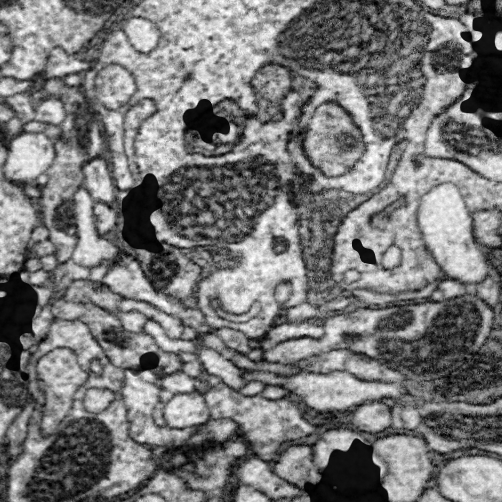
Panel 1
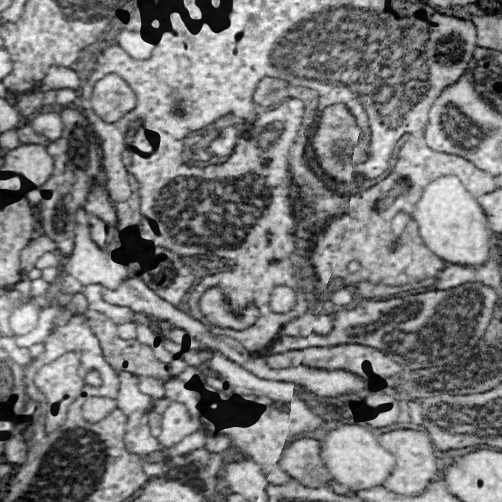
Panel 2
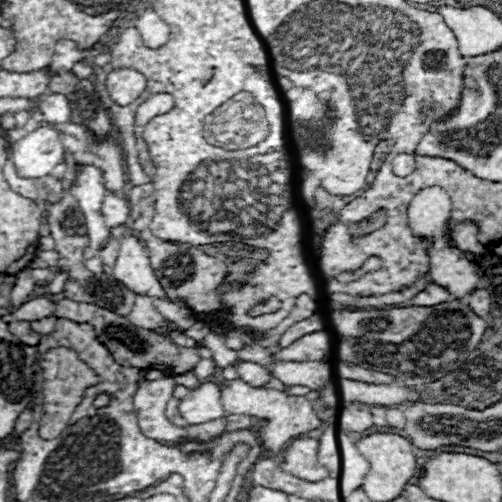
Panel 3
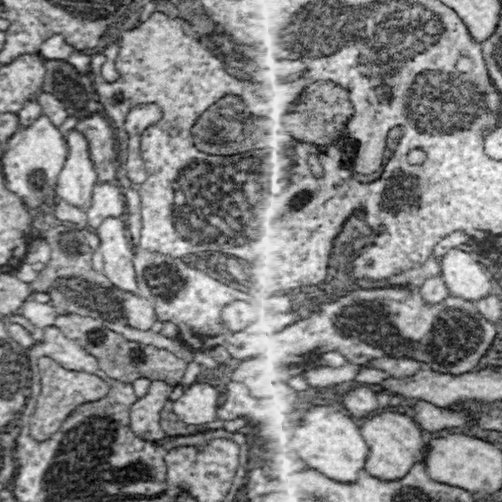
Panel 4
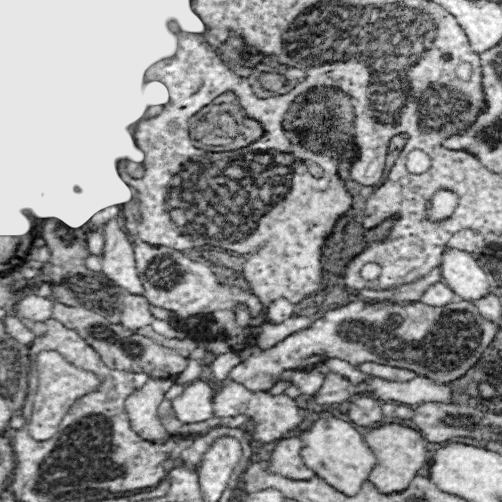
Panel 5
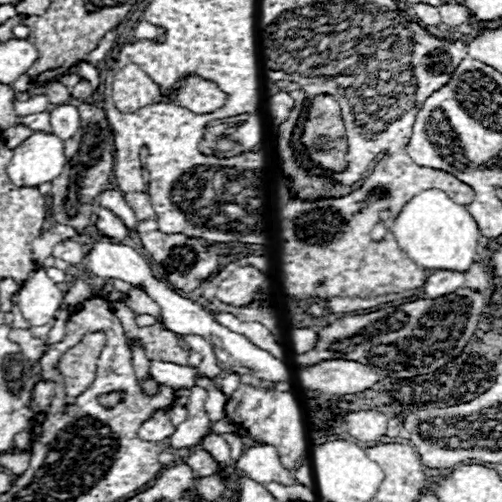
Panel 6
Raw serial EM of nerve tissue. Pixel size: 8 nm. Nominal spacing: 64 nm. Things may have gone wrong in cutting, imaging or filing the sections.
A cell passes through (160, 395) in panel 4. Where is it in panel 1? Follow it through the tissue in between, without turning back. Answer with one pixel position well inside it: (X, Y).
(140, 398)

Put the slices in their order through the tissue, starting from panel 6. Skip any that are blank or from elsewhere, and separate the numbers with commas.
6, 2, 1, 3, 5, 4

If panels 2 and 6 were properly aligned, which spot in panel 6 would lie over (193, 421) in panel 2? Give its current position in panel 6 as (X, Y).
(216, 409)

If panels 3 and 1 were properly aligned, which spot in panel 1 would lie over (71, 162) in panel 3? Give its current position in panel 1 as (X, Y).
(65, 163)

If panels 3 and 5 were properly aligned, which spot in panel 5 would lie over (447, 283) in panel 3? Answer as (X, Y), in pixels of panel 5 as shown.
(458, 281)

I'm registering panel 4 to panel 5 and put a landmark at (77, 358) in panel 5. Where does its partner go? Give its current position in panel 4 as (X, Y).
(77, 363)

